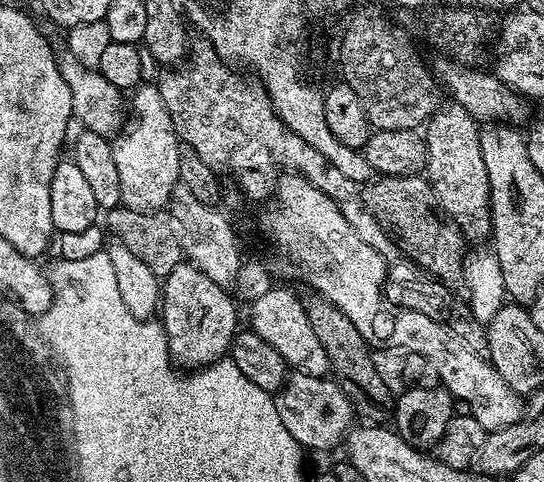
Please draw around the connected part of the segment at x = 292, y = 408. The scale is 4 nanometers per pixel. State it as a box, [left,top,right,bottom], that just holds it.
[274,371,356,451]

